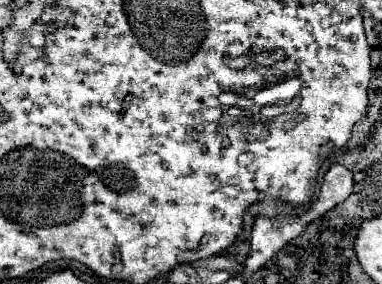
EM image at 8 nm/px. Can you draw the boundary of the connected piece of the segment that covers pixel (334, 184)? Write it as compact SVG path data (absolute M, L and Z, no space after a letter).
M332 164L330 170L324 176L324 182L320 189L320 196L316 200L316 204L312 204L306 210L306 222L302 220L302 230L306 228L306 224L310 224L312 220L316 220L318 216L326 214L328 210L332 210L336 204L344 202L350 194L352 194L352 172L342 166L342 164Z

